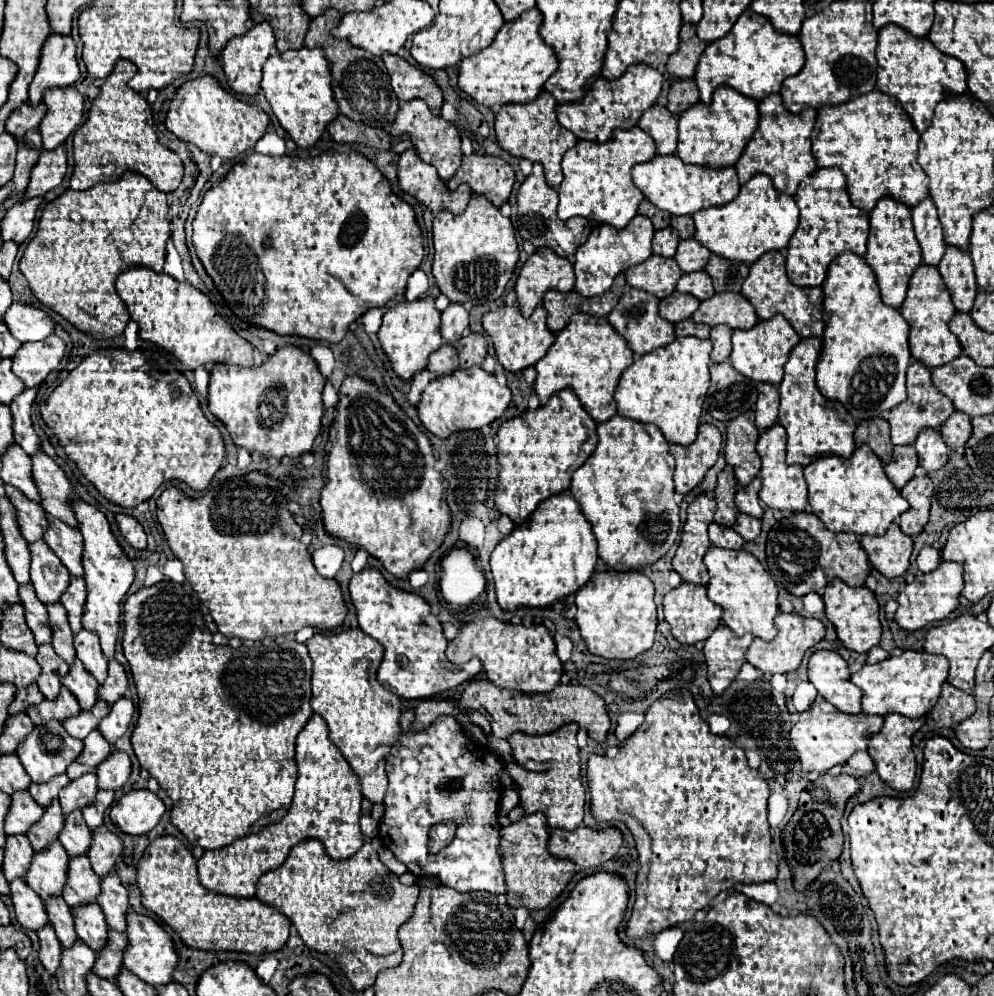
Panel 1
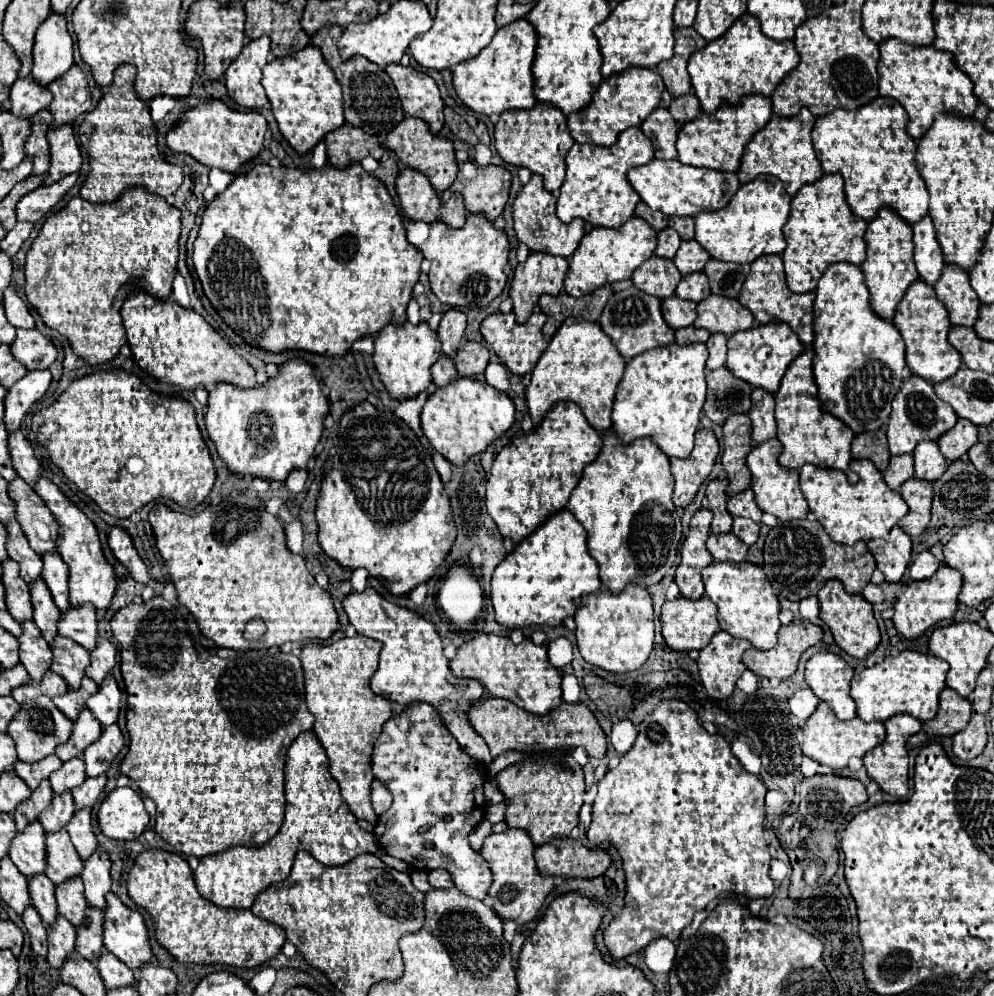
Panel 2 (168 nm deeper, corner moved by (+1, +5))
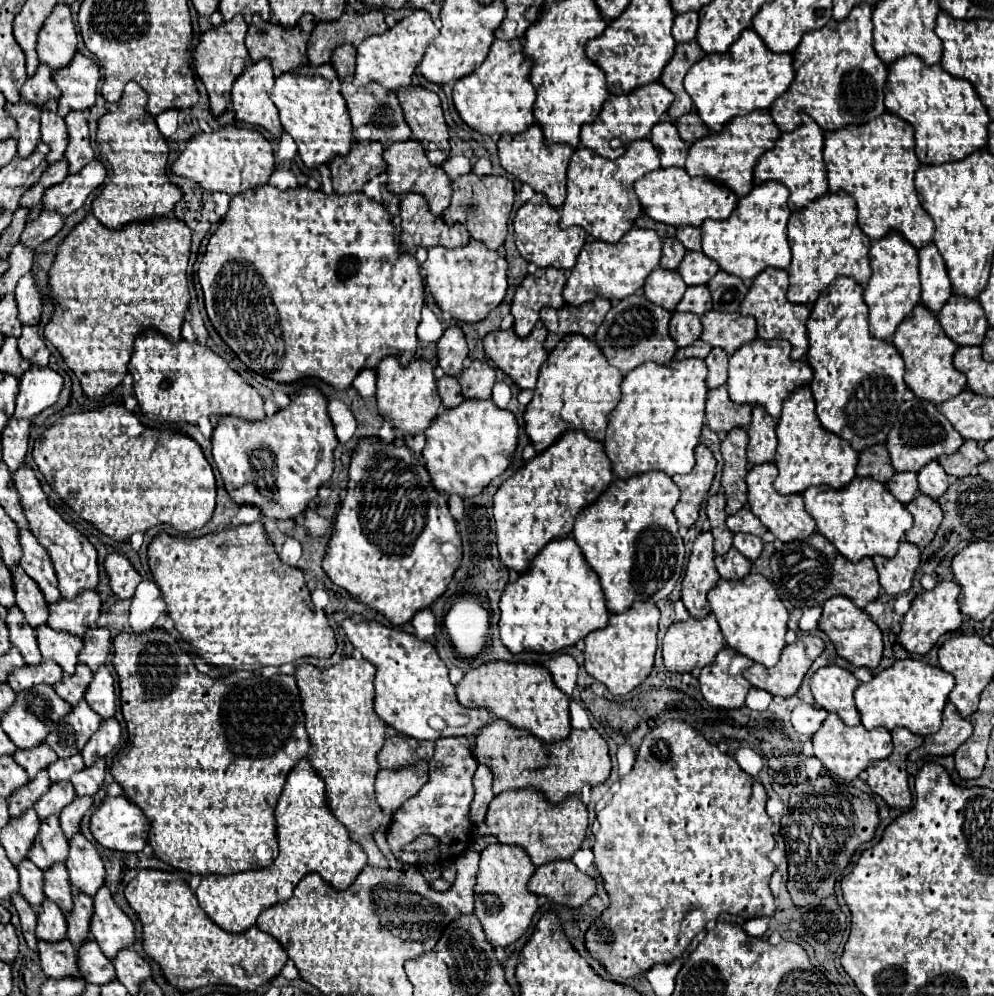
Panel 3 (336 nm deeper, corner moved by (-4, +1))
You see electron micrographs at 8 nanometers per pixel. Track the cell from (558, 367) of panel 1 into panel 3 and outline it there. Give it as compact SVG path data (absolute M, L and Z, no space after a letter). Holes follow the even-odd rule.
M566 335L542 365L534 397L524 411L526 433L536 453L546 451L560 435L574 429L580 429L588 437L602 441L608 413L620 401L622 379L622 373L608 365L606 357L600 353L600 349L596 349L592 339L582 335Z

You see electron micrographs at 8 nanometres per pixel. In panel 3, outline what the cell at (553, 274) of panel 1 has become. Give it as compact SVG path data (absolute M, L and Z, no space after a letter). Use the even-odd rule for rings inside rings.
M538 269L534 275L526 275L518 285L514 301L512 301L512 317L514 317L514 333L518 337L526 337L536 321L542 307L564 307L562 289L566 285L566 271L562 269Z

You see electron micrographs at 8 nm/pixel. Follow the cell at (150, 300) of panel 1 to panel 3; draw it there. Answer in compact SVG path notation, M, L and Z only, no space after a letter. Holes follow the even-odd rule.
M150 329L134 343L130 373L140 413L156 425L198 425L200 417L208 417L216 425L224 415L240 417L242 421L262 421L266 417L258 391L232 371L222 357L200 343L188 343L184 339L172 343Z

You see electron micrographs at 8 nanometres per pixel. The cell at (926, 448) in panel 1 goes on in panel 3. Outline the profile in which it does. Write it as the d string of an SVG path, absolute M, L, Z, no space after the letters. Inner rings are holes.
M930 461L928 465L924 465L924 469L920 469L918 485L920 485L922 493L938 499L948 489L948 475L944 473L944 469L940 467L938 461Z

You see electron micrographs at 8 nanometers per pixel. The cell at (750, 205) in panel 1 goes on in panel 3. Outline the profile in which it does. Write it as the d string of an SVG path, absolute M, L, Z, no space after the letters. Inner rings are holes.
M778 181L756 185L748 195L738 199L738 207L728 219L708 219L702 223L702 251L706 257L714 259L722 271L748 281L760 275L766 267L788 269L792 257L786 239L788 219L788 189Z

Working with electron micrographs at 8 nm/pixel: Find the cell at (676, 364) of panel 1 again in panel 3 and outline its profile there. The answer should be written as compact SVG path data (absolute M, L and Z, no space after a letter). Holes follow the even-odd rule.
M702 359L672 361L670 365L648 361L624 377L620 403L608 415L604 437L604 449L616 477L628 479L646 471L662 471L672 477L692 471L694 447L704 425L706 371Z

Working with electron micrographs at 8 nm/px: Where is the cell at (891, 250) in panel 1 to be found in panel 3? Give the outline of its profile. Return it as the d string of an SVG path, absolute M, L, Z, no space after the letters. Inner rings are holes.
M888 233L880 241L872 241L870 247L872 277L864 287L864 303L870 309L870 335L888 341L896 327L912 313L920 303L920 279L918 279L918 249L914 249L900 233Z

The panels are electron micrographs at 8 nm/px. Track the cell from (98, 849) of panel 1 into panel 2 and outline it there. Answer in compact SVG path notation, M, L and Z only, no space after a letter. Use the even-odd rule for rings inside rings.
M83 809L83 811L75 811L75 817L71 819L71 823L67 825L67 833L71 835L71 841L77 849L77 853L87 859L91 857L91 853L95 853L95 849L99 847L99 841L93 833L93 823L91 823L91 811Z

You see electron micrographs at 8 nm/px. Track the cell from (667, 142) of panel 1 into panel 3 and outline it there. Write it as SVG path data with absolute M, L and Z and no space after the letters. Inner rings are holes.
M656 123L650 135L650 141L656 149L660 149L662 167L684 167L688 145L680 139L674 123Z

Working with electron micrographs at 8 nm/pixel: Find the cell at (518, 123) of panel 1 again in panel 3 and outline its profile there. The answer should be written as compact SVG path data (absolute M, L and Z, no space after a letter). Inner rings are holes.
M532 125L526 133L520 135L504 135L498 141L498 155L502 169L514 175L520 183L530 185L536 193L544 193L552 207L560 207L566 199L566 167L572 157L572 147L568 145L544 145L544 135L540 125Z

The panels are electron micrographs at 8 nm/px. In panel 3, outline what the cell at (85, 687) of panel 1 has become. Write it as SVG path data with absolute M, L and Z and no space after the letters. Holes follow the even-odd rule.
M44 623L36 629L36 639L44 659L54 659L68 675L74 673L82 649L80 637L72 637L72 633L56 633Z

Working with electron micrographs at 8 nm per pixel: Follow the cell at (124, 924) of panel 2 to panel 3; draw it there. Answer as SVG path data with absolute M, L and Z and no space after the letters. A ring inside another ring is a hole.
M100 887L94 899L94 915L90 921L90 933L100 945L100 951L112 959L120 949L134 943L134 923L114 903L108 887Z

